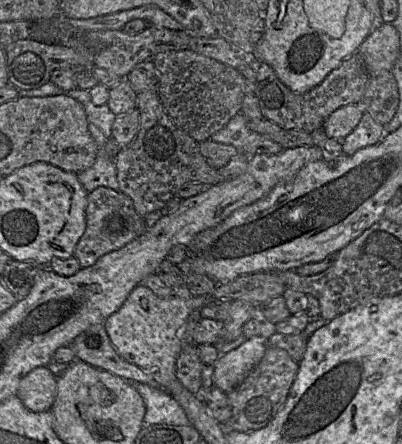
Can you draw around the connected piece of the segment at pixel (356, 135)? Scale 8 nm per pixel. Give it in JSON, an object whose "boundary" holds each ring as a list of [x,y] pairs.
{"boundary":[[[364,111],[358,125],[341,142],[343,154],[350,156],[359,149],[375,145],[382,140],[385,133],[385,126],[377,123]]]}

